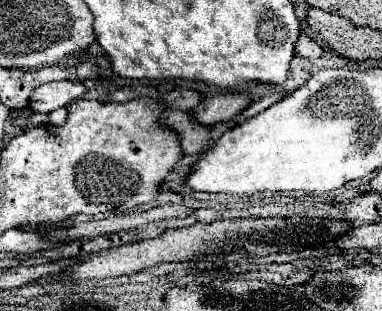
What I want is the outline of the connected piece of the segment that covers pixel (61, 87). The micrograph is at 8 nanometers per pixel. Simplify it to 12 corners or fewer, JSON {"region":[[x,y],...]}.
{"region":[[49,83],[33,91],[29,107],[39,113],[85,97],[85,85]]}

